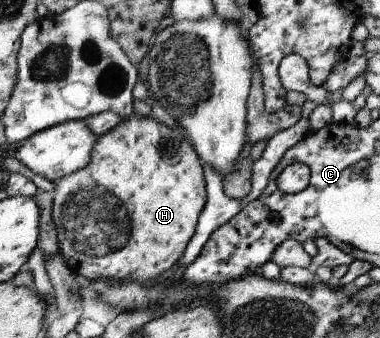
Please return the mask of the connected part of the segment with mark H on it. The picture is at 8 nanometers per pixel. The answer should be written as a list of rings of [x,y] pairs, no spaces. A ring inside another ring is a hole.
[[[132,113],[122,118],[112,129],[105,134],[99,135],[94,140],[93,149],[90,152],[88,163],[80,170],[74,171],[70,175],[65,175],[54,182],[53,202],[51,203],[52,223],[55,225],[56,237],[58,239],[59,251],[66,267],[75,277],[82,276],[87,280],[102,278],[103,280],[118,280],[119,282],[135,281],[142,283],[152,283],[170,266],[178,261],[182,255],[187,241],[192,237],[197,224],[197,217],[204,207],[206,201],[205,181],[199,157],[192,149],[188,139],[180,135],[180,131],[169,128],[158,123],[150,116],[137,116]]]

